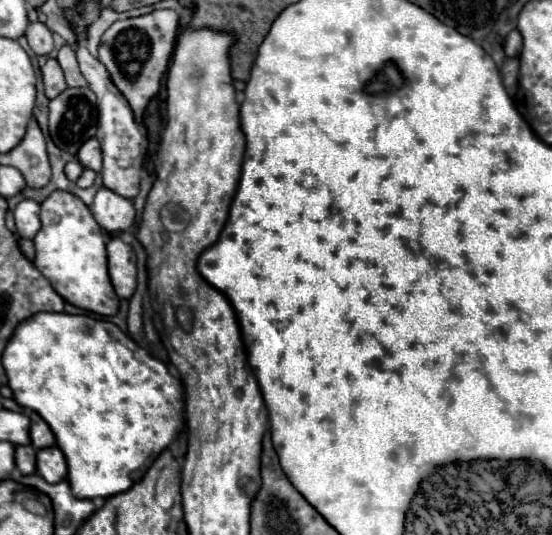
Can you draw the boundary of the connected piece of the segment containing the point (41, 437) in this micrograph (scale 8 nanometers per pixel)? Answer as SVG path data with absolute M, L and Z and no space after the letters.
M31 413L31 441L35 449L43 449L47 445L55 445L55 435L51 431L51 427L37 415Z

